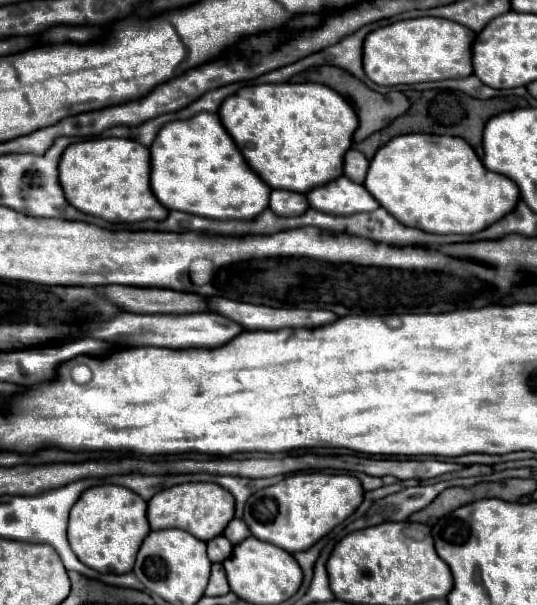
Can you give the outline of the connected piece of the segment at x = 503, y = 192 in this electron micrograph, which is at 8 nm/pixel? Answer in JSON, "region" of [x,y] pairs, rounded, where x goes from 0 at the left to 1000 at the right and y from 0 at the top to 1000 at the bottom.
{"region":[[[764,220],[726,230],[689,266],[678,309],[745,369],[819,388],[890,385],[946,355],[968,329],[957,299],[909,283],[883,246],[842,223]]]}

